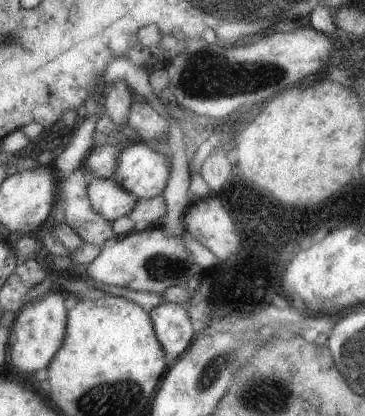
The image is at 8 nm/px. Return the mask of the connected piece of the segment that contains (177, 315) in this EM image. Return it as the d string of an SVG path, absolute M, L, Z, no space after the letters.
M161 302L150 313L154 320L156 336L171 366L175 359L188 348L193 338L187 306Z

